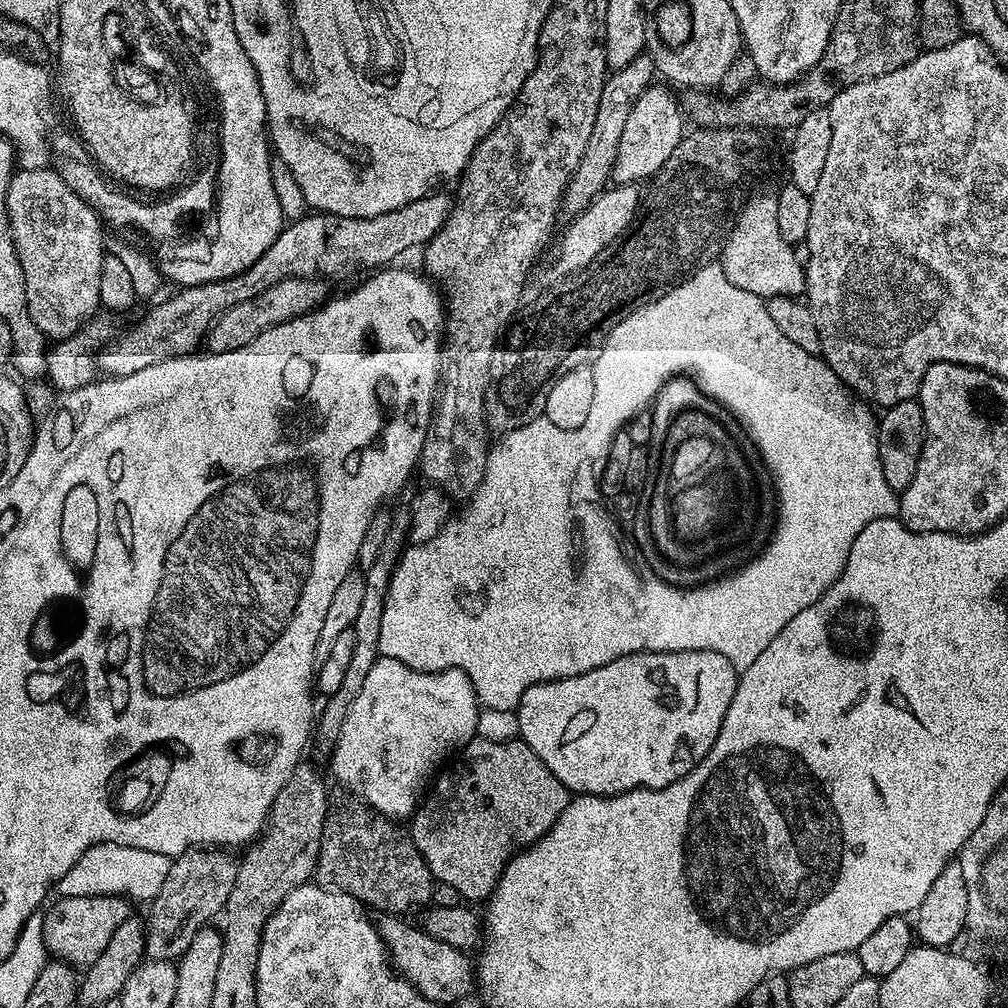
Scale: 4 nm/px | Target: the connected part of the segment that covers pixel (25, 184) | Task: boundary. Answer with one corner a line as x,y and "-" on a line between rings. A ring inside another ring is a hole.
51,167
17,171
6,194
6,210
18,262
22,262
26,278
30,318
34,318
45,337
53,336
53,341
73,336
101,307
99,286
106,232
100,217

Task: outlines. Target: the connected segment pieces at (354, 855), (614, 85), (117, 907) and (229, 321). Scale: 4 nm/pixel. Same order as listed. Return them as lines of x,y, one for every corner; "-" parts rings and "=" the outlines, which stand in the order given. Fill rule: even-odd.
351,794
333,795
328,805
328,817
322,830
322,846
316,863
315,883
322,888
350,894
369,909
377,908
380,914
408,914
419,904
427,905
432,899
434,881
432,871
426,866
422,854
414,846
411,835
400,829
397,821
373,812
363,800
=
641,54
630,62
630,66
613,71
602,86
602,98
598,98
598,115
594,118
594,130
590,133
590,142
586,142
586,154
582,154
582,162
574,170
570,182
564,188
562,201
563,211
575,218
592,205
595,196
609,187
612,180
612,167
618,158
618,142
622,142
622,129
630,119
630,110
634,110
634,102
657,79
658,73
651,56
=
60,896
57,901
57,904
49,903
48,910
46,908
43,913
47,955
63,960
77,970
87,970
102,955
102,950
106,950
114,930
118,930
118,926
128,920
129,901
122,896
=
320,278
283,280
278,282
278,286
270,286
270,290
262,290
262,294
250,298
250,302
238,302
238,306
230,306
217,318
212,329
209,330
206,337
207,351
222,354
230,350
238,350
242,346
254,342
254,338
258,338
258,334
262,334
282,322
293,320
296,316
311,312
314,308
319,308
326,296
323,282
325,283

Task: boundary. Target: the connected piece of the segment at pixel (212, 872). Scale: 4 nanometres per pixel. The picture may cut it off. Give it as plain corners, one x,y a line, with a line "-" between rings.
201,846
173,859
170,874
166,874
166,882
162,882
162,890
158,890
156,897
147,905
144,933
144,955
147,959
179,961
194,934
223,913
226,898
230,898
230,889
234,886
238,864
235,859
215,856
212,852
215,851

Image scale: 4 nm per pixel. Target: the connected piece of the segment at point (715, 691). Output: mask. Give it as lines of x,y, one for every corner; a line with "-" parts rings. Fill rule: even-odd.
690,650
689,652
635,652
629,656
618,658
614,662
606,662
606,666
598,666
598,670
586,670
586,674
578,674
561,680
551,680
530,686
526,694
522,694
520,705
514,710
520,727
519,739
546,762
546,766
558,782
567,786
569,793
582,796
617,796
635,788
665,788
681,780
683,776
714,746
720,733
722,722
726,718
726,710
730,710
730,702
734,698
738,669
726,657
710,650

